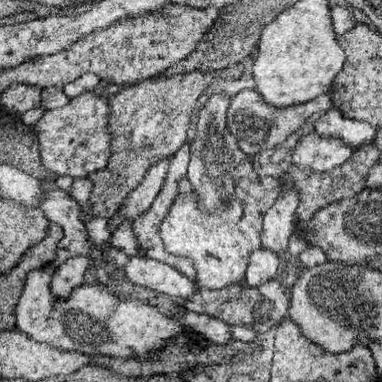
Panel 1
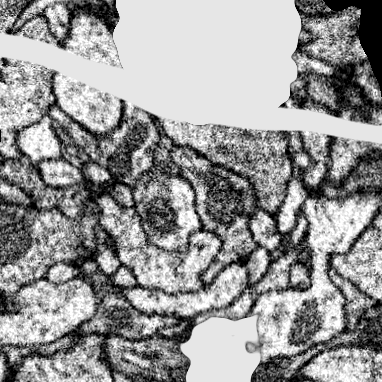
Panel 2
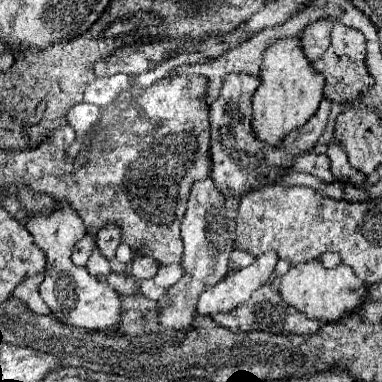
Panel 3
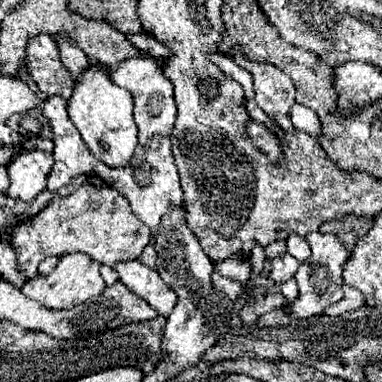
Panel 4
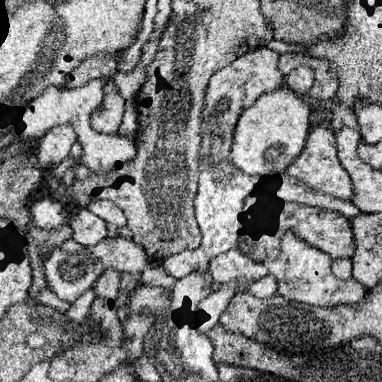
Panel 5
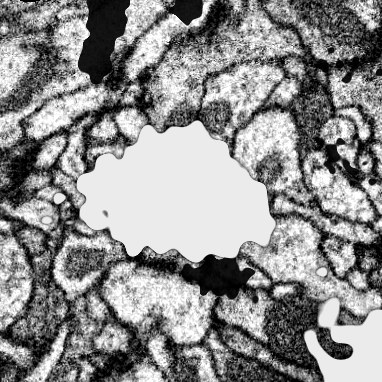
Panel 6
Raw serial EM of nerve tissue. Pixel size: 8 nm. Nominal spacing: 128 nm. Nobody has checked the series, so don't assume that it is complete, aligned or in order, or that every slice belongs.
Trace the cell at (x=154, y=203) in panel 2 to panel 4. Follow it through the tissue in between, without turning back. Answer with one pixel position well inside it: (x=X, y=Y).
(x=202, y=313)

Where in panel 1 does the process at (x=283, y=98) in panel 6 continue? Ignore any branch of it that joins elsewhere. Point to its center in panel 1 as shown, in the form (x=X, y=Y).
(x=342, y=20)

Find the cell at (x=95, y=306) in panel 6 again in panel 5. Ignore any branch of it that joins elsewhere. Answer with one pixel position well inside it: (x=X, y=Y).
(x=107, y=287)

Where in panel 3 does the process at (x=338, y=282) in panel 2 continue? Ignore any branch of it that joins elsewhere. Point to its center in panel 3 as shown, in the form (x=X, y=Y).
(x=27, y=291)

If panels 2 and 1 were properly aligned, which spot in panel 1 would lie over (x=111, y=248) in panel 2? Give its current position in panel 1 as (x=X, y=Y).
(x=269, y=236)

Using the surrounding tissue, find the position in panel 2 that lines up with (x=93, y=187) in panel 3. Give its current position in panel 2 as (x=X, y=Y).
(x=286, y=197)

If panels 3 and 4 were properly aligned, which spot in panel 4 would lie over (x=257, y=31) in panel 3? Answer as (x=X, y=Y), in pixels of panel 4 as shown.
(x=123, y=25)

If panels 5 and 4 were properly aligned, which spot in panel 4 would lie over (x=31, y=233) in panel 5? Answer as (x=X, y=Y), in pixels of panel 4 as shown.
(x=353, y=235)

